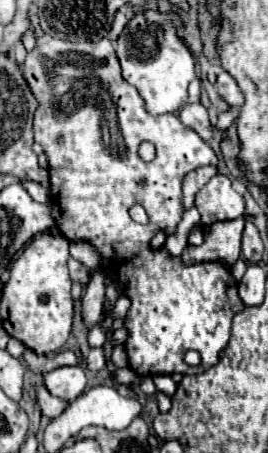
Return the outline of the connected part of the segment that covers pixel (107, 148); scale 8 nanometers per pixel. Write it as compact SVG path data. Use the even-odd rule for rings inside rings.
M43 37L37 47L33 51L27 53L27 59L23 63L23 75L33 91L33 95L37 97L39 101L39 109L35 111L35 123L33 123L33 131L35 131L35 141L43 147L47 159L49 159L49 175L51 175L51 189L49 189L49 195L51 195L51 209L53 209L53 219L59 227L59 231L63 233L63 237L67 239L73 239L73 241L89 241L91 245L95 245L95 249L99 251L101 259L103 259L103 269L109 273L109 277L117 283L117 287L123 291L123 295L127 295L131 299L131 309L129 313L125 315L125 327L129 329L129 337L125 341L125 349L127 349L127 355L129 355L129 367L137 373L137 375L171 375L171 373L181 373L181 375L199 375L207 369L211 369L213 365L219 363L221 359L221 353L223 349L227 347L227 341L229 341L229 329L231 329L231 319L235 317L235 313L243 311L243 303L239 303L239 295L237 295L237 281L233 279L231 271L221 265L221 263L211 263L211 261L205 261L205 263L197 263L193 267L185 267L181 263L181 259L171 259L163 249L151 249L149 245L149 239L153 235L153 231L157 227L163 227L169 235L175 231L181 215L183 215L183 209L181 209L181 181L183 177L197 169L197 167L205 167L205 165L217 165L217 155L213 153L213 149L191 129L187 129L177 115L173 113L167 113L167 115L149 115L145 111L145 103L143 99L139 97L139 93L135 91L135 87L131 87L123 77L121 77L121 67L119 67L119 59L115 55L115 49L111 45L111 41L107 37L103 37L101 41L83 41L83 43L73 43L73 41L63 41L63 39L55 39L55 37ZM143 141L151 141L155 147L157 147L157 155L151 163L145 163L139 155L137 155L137 149ZM133 203L141 203L149 215L149 221L147 225L141 225L141 223L135 223L131 217L129 217L129 207ZM189 349L195 349L199 351L201 355L201 363L197 367L191 367L183 361L183 353L189 351Z

